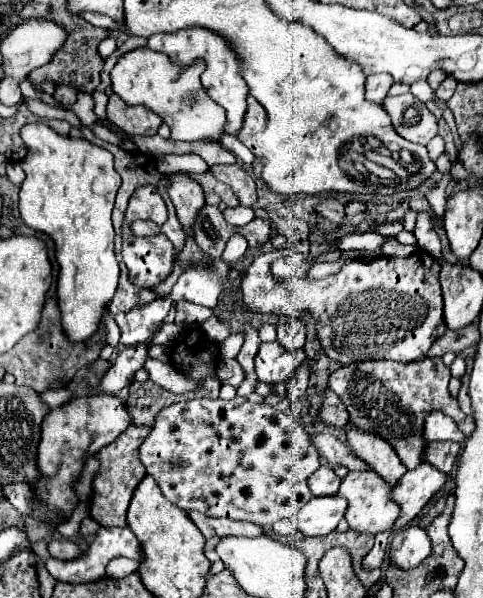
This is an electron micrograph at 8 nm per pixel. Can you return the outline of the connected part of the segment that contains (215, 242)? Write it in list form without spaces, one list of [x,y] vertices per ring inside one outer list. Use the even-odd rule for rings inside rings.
[[[204,206],[198,214],[198,220],[194,224],[194,240],[198,248],[208,254],[212,262],[220,258],[218,252],[224,250],[230,236],[236,232],[234,226],[230,226],[218,206]]]

